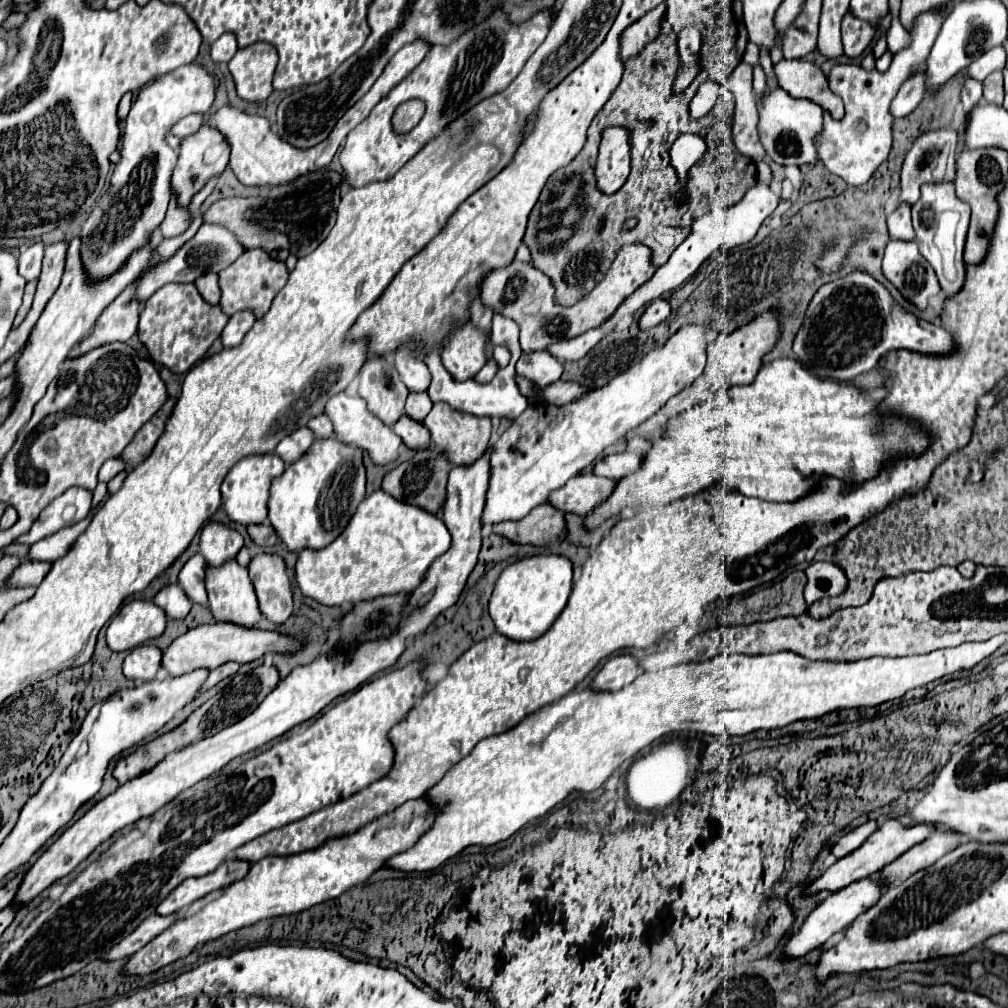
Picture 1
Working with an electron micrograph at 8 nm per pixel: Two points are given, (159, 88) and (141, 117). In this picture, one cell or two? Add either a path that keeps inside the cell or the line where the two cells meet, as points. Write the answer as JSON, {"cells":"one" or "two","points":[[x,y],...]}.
{"cells":"one","points":[[145,99]]}

